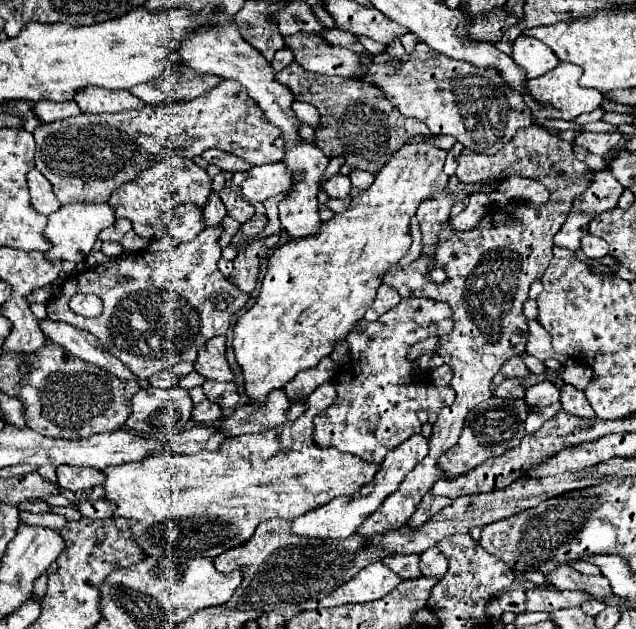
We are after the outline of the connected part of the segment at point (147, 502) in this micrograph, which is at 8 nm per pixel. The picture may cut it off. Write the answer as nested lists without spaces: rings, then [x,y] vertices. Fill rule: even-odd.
[[[333,381],[323,383],[307,397],[309,407],[295,421],[257,435],[231,437],[223,441],[215,451],[199,451],[195,455],[171,455],[169,449],[163,449],[153,455],[147,455],[137,463],[105,467],[105,499],[117,505],[113,517],[125,517],[129,521],[135,521],[129,529],[145,555],[215,559],[217,555],[247,543],[253,537],[255,527],[267,519],[295,519],[329,503],[339,495],[357,493],[365,483],[375,477],[379,465],[365,463],[363,459],[341,453],[337,449],[321,449],[313,443],[311,437],[313,413],[325,411],[329,403],[333,403],[335,395],[337,391]]]

